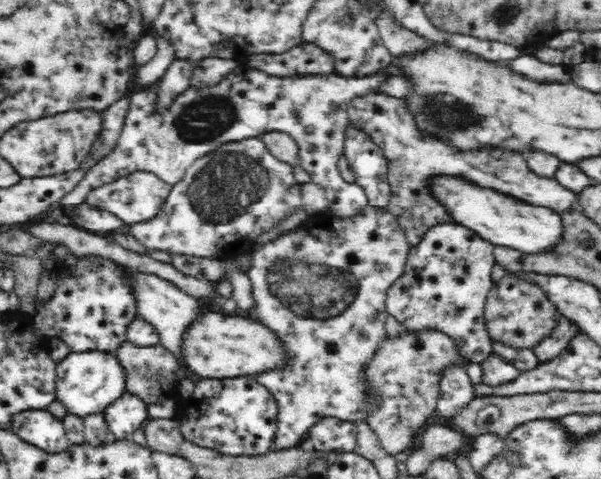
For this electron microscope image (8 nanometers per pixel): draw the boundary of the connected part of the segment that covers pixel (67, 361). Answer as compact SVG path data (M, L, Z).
M70 351L55 363L55 400L68 414L87 417L100 414L124 394L124 373L113 353L102 351Z

